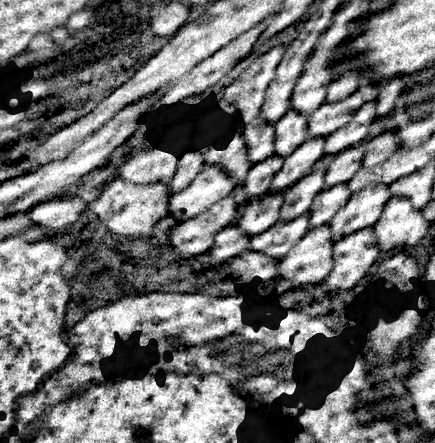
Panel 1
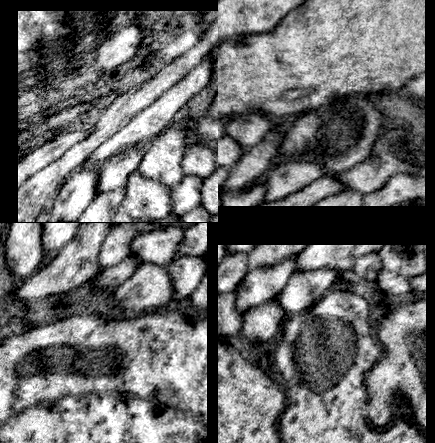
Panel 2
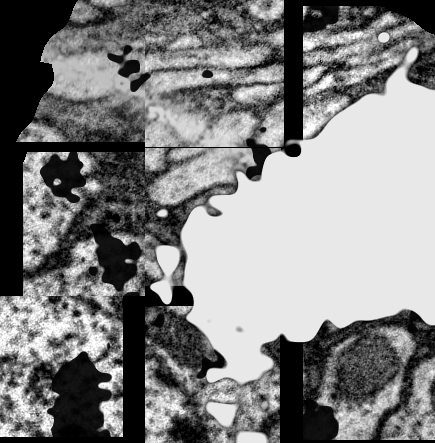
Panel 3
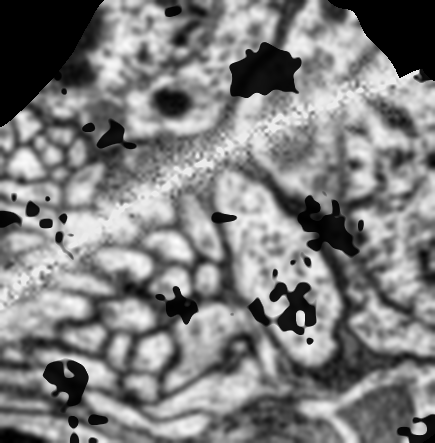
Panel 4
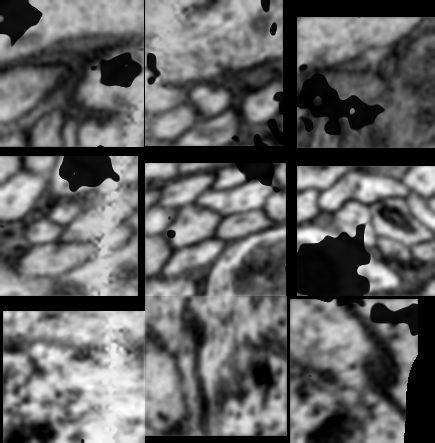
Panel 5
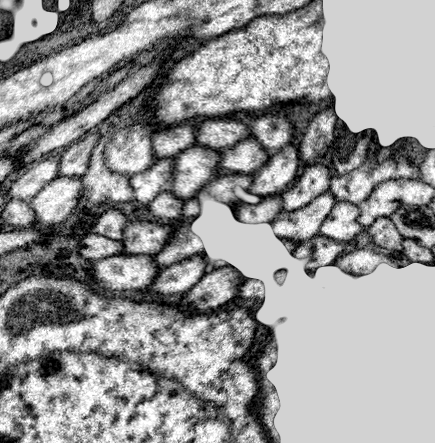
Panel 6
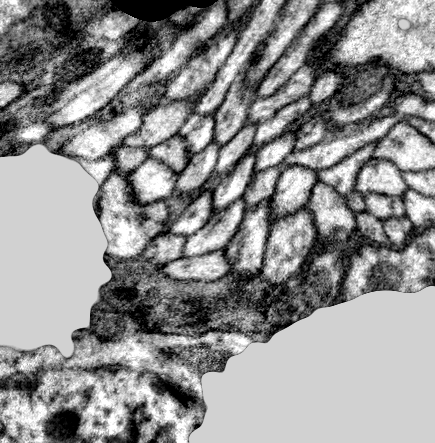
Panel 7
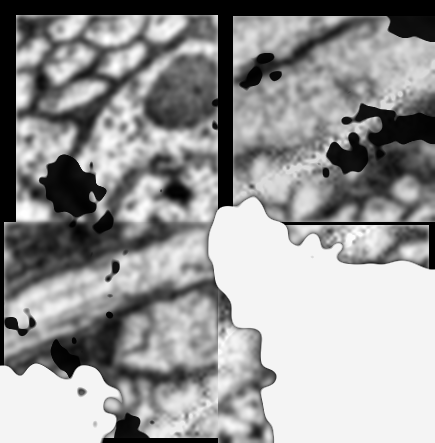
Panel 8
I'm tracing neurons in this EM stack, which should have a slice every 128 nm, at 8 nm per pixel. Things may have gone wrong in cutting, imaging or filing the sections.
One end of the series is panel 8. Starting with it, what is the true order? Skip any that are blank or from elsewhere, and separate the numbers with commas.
8, 5, 6, 2, 3, 1, 7, 4

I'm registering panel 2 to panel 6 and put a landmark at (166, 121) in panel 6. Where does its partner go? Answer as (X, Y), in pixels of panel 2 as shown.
(179, 154)

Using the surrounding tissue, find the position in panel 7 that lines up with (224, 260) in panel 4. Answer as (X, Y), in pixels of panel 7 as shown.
(182, 267)

